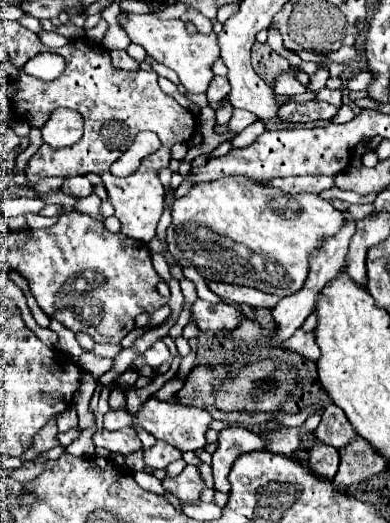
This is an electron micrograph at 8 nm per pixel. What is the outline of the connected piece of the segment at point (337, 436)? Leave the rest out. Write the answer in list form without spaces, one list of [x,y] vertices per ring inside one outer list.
[[[331,403],[325,407],[315,437],[335,449],[341,449],[345,443],[349,443],[349,419],[337,405]]]

